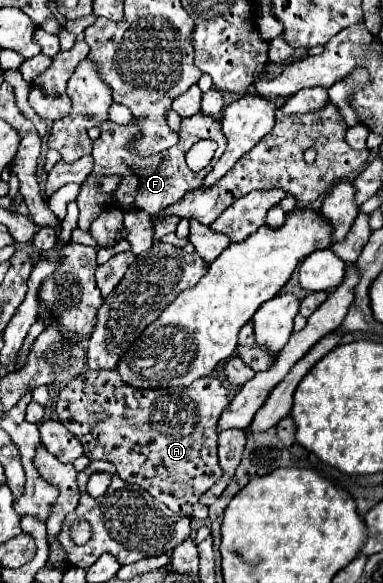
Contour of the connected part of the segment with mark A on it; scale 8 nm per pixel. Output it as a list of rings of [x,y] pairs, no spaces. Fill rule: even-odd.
[[[97,369],[97,371],[85,371],[81,373],[75,381],[69,381],[59,397],[57,397],[57,413],[59,413],[59,419],[67,425],[67,429],[81,441],[83,445],[83,451],[85,455],[95,461],[95,459],[105,459],[105,461],[111,461],[115,467],[117,467],[117,475],[129,483],[137,483],[139,487],[147,489],[157,501],[165,503],[167,507],[171,507],[171,511],[179,513],[179,515],[187,515],[191,517],[191,505],[221,477],[221,469],[219,469],[219,457],[217,457],[217,421],[221,417],[221,413],[227,409],[229,405],[229,397],[227,397],[227,389],[223,387],[223,383],[211,375],[203,377],[203,379],[197,379],[195,383],[191,383],[189,387],[183,387],[183,389],[135,389],[135,387],[129,387],[121,381],[121,377],[115,373],[115,371],[105,371],[105,369]]]

